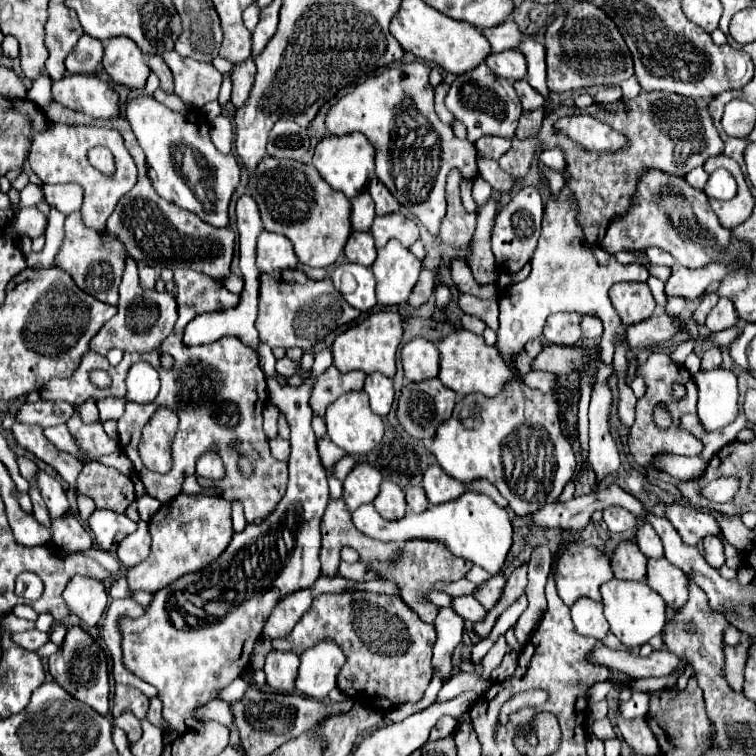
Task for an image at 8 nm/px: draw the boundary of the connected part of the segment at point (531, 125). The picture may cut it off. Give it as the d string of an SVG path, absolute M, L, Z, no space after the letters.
M539 107L535 111L523 111L521 119L519 119L516 136L521 140L527 139L527 137L535 137L539 133L539 129L541 129L543 117L545 117L543 107Z

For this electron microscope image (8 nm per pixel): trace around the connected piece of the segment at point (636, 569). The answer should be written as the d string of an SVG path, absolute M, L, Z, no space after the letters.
M619 541L611 555L611 567L617 579L641 581L647 573L647 557L633 541Z

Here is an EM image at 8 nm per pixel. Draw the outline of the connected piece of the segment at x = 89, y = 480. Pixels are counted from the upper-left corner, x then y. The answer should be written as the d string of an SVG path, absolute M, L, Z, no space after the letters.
M91 461L83 467L77 479L77 493L91 497L97 509L111 509L117 513L125 513L135 501L135 485L131 477L105 467L99 461Z

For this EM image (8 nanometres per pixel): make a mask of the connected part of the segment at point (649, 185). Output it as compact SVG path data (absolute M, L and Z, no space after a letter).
M647 169L643 171L643 177L639 177L639 185L635 191L635 197L631 199L631 209L623 213L623 217L615 217L611 225L607 227L607 235L601 243L607 253L617 253L617 251L631 251L631 249L647 249L647 247L661 247L669 251L677 263L683 267L701 267L701 253L751 253L747 245L733 241L729 229L723 229L717 221L717 215L713 213L709 199L703 191L687 185L685 177L671 177L669 173L663 173L661 169Z

